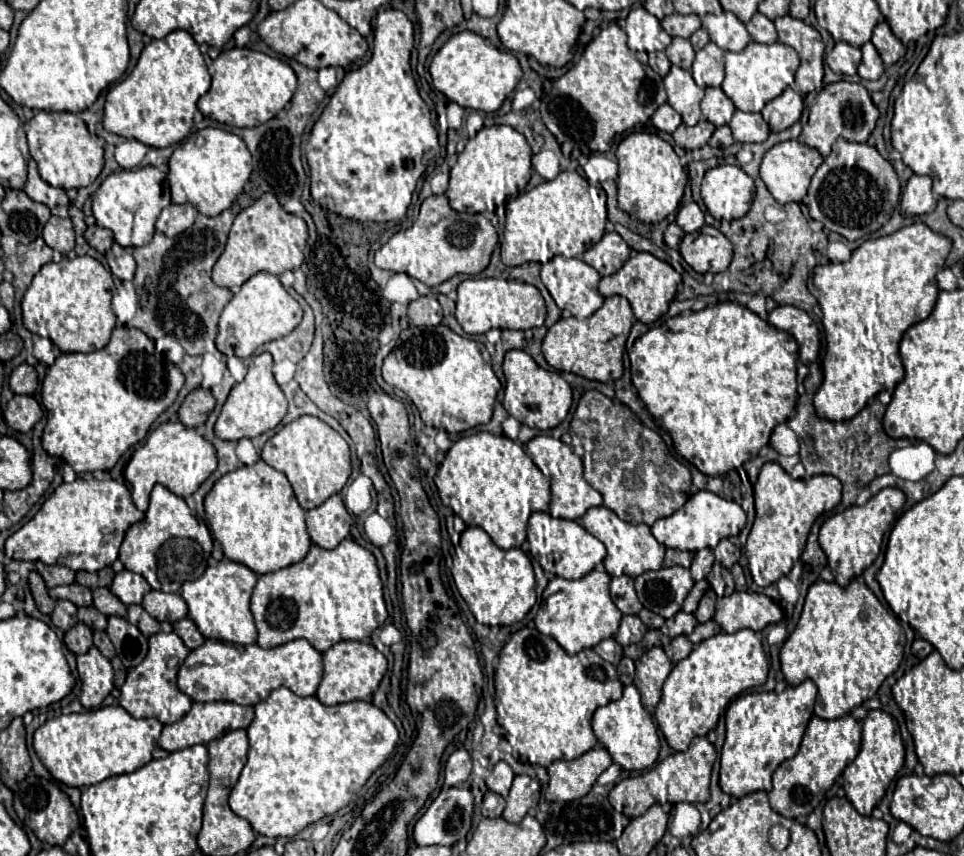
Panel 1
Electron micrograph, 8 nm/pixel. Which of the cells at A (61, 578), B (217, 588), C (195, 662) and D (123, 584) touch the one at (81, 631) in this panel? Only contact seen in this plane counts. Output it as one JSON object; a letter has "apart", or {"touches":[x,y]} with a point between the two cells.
{"A":"apart","B":"apart","C":"apart","D":"apart"}

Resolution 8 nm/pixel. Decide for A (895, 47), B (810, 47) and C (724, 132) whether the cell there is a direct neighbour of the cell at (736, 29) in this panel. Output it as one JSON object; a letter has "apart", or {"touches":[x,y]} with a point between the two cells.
{"A":"apart","B":"apart","C":"apart"}

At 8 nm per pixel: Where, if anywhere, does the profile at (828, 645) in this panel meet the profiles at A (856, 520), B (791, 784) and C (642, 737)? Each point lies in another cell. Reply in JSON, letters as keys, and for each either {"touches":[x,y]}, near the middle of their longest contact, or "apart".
{"A":{"touches":[848,584]},"B":{"touches":[832,718]},"C":"apart"}

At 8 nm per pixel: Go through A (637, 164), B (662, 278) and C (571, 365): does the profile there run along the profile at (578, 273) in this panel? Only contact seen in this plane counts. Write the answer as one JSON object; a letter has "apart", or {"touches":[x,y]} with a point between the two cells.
{"A":"apart","B":{"touches":[598,288]},"C":{"touches":[589,315]}}

